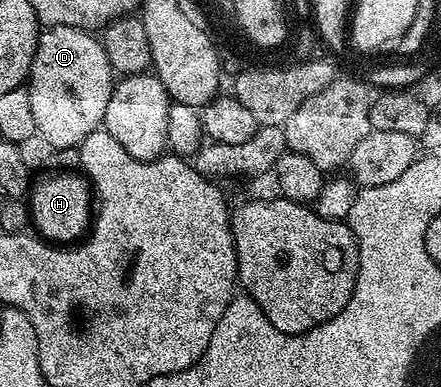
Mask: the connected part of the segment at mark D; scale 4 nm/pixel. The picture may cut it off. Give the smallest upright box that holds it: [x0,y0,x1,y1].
[28,25,116,149]

